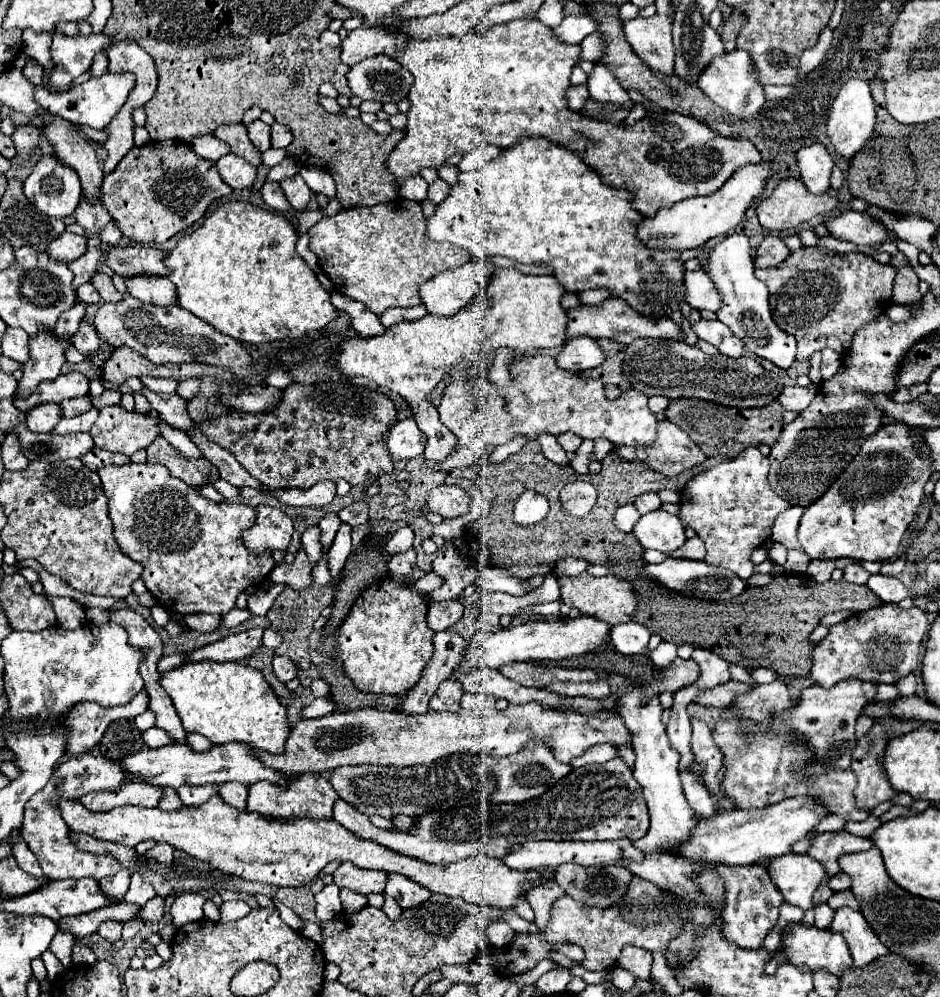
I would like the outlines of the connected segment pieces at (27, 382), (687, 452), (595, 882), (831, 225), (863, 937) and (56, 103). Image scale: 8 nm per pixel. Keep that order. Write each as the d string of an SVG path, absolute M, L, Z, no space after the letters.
M38 327L38 335L30 339L30 359L22 365L24 377L18 383L16 399L30 395L34 387L42 381L54 381L60 375L60 369L66 361L66 349L72 343L66 339L58 339L46 327Z
M658 421L658 437L650 447L616 447L614 449L622 459L642 459L650 465L652 471L658 471L666 477L676 477L688 469L706 461L706 455L698 445L670 421Z
M568 863L558 865L554 871L554 881L570 897L596 907L610 907L622 899L630 879L632 873L626 867L582 867Z
M846 211L838 217L830 217L824 225L832 237L856 245L874 245L888 241L882 223L876 223L870 215L858 211Z
M842 907L834 913L832 931L840 933L848 941L856 967L866 967L888 953L888 947L880 943L876 933L866 923L864 915L860 911L852 911L850 907Z
M106 73L102 77L92 77L88 81L84 81L82 85L70 89L70 91L62 91L62 93L48 93L44 89L44 85L34 89L34 101L46 109L52 111L54 115L76 123L76 125L88 125L92 129L106 129L110 119L114 119L114 115L118 115L118 111L122 109L122 105L126 103L130 89L134 87L134 75L130 73Z

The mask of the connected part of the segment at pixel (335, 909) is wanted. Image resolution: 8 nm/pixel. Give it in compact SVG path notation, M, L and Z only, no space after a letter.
M330 883L316 895L316 917L320 921L330 921L340 915L340 889Z

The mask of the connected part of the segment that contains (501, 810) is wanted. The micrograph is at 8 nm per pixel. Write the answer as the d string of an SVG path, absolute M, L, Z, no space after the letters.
M612 759L604 765L586 765L566 775L552 791L530 803L504 803L504 805L476 805L452 811L432 811L414 819L410 831L382 831L370 823L350 803L338 799L334 805L334 821L344 825L358 839L374 841L396 853L420 859L424 863L456 863L474 855L498 857L506 855L510 843L524 841L614 841L614 839L640 839L648 831L648 807L638 795L638 781L624 759Z

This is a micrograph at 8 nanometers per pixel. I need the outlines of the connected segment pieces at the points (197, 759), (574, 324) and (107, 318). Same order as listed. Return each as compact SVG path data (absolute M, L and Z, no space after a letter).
M226 743L226 745L214 745L206 753L196 753L192 751L190 745L164 745L158 749L142 749L134 755L128 755L120 761L122 771L126 771L132 777L142 779L144 783L150 783L154 787L182 787L182 785L222 785L228 781L238 781L238 783L258 783L258 781L272 781L272 783L288 783L290 777L278 771L270 771L268 767L262 767L252 753L252 749L246 745L238 743Z
M618 297L606 299L600 305L580 305L576 309L570 309L568 319L570 319L570 325L568 325L568 331L566 331L566 339L586 335L586 337L592 337L592 339L612 339L612 341L622 343L622 345L628 345L628 343L632 343L634 339L640 339L640 337L684 341L684 333L682 333L682 327L678 323L674 323L668 317L660 317L660 319L644 317L638 311L634 311L624 299L618 299Z
M124 295L118 303L104 303L94 317L94 325L110 345L122 347L128 345L142 353L152 363L208 363L208 365L226 365L234 369L236 375L242 379L250 379L250 373L254 369L260 369L252 363L252 357L244 351L244 347L234 341L232 337L216 331L206 321L198 319L190 311L178 307L178 305L152 305L142 303L140 299L132 295Z

